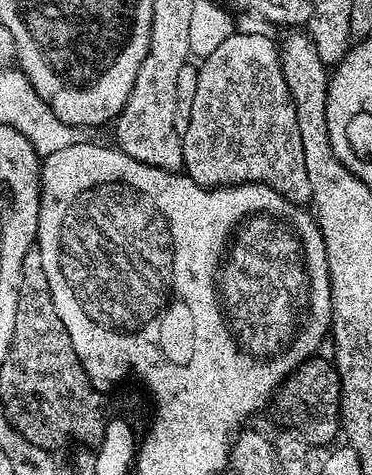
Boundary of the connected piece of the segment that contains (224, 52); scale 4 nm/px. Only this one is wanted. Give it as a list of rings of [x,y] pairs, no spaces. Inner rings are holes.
[[[235,31],[221,47],[213,54],[202,58],[198,66],[197,95],[193,99],[193,111],[189,115],[189,127],[181,135],[183,138],[183,169],[186,176],[193,178],[198,185],[218,187],[221,185],[245,185],[254,183],[257,185],[268,185],[273,187],[285,199],[296,203],[307,203],[311,199],[311,188],[309,187],[309,174],[305,172],[305,147],[301,143],[301,127],[297,125],[297,111],[293,95],[289,91],[289,83],[285,81],[283,64],[279,58],[280,46],[275,45],[263,33],[241,33]]]

